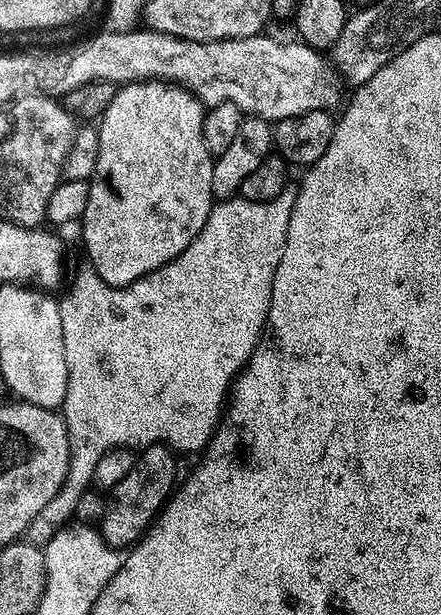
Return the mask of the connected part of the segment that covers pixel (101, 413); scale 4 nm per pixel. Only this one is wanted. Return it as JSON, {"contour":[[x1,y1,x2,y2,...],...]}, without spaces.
{"contour":[[286,184,274,200,265,202,251,202,239,196,225,198,213,205,210,216,206,216,206,224,186,244,186,248,174,260,162,264,154,272,142,276,134,284,129,286,111,286,106,284,98,276,98,272,91,266,84,264,72,278,68,287,63,287,64,295,59,295,60,315,62,316,62,344,66,348,66,372,68,373,68,391,64,397,62,413,64,423,68,425,68,439,70,440,70,464,68,465,68,479,62,484,58,496,38,512,38,516,28,525,27,541,35,546,43,548,50,539,64,526,73,521,78,496,82,496,84,490,89,489,94,482,94,468,98,468,98,460,106,456,108,450,115,446,127,446,129,448,143,448,163,444,171,446,173,451,200,450,211,443,216,435,216,428,220,425,226,414,226,403,230,398,230,391,234,383,240,377,242,371,252,360,252,353,264,333,264,327,268,325,268,313,270,312,270,300,272,299,272,285,274,284,274,272,278,268,278,260,282,260,282,252,286,248,286,236,290,228,290,212,294,212,294,200,296,199,297,187]]}

